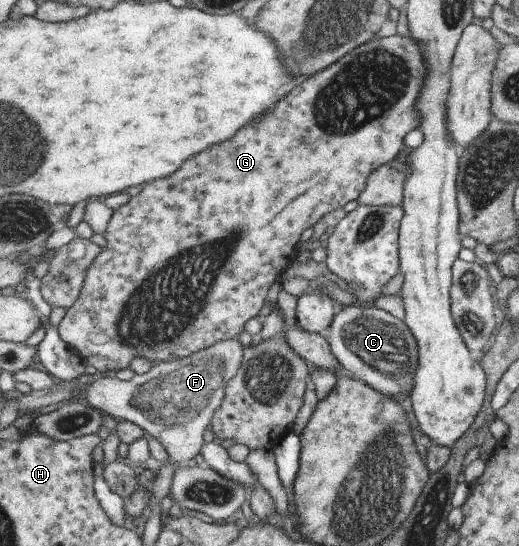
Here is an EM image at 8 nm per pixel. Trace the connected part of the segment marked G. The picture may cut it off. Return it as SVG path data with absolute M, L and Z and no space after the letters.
M392 35L383 39L375 39L361 44L350 52L343 60L328 67L324 72L311 76L290 92L288 97L280 101L280 105L256 121L242 129L232 141L224 145L214 145L204 153L198 153L180 171L176 171L166 179L147 184L142 192L130 199L125 206L115 211L108 232L105 234L106 246L88 271L88 279L78 303L67 311L59 325L62 339L71 346L81 359L98 369L99 374L131 367L135 357L148 357L150 361L166 363L170 359L186 359L226 340L236 339L246 331L250 319L259 317L266 307L270 289L279 283L282 275L297 259L302 246L302 235L306 229L318 225L324 217L334 211L344 209L350 201L359 200L368 187L368 179L376 169L388 165L400 153L400 141L410 129L420 127L420 113L416 107L416 99L420 97L420 89L424 89L424 77L428 69L424 63L424 53L420 53L420 45L408 35Z

